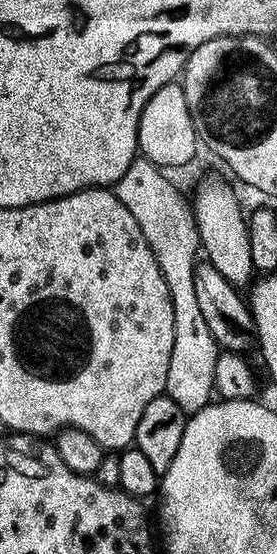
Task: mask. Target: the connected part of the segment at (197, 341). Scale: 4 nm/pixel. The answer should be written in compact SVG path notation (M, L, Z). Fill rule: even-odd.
M136 157L115 184L114 192L124 202L124 207L136 218L160 265L161 275L172 297L174 336L172 337L172 361L168 361L166 390L164 394L187 416L195 415L215 398L214 378L220 346L198 306L194 287L194 271L201 239L193 210L183 195L163 176L161 168L145 157Z

